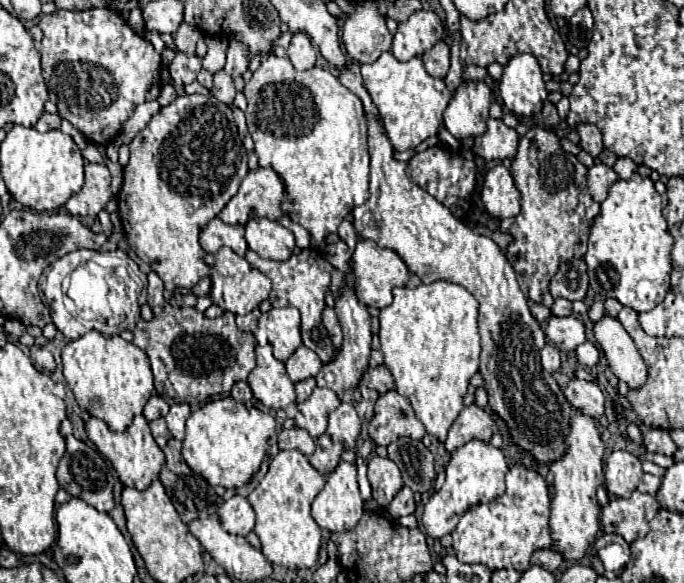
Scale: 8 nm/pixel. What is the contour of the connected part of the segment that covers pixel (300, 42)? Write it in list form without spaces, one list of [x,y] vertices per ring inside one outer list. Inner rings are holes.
[[[294,33],[290,47],[288,47],[288,59],[292,61],[296,71],[306,71],[312,69],[316,63],[316,55],[318,51],[314,49],[310,37],[306,33]]]

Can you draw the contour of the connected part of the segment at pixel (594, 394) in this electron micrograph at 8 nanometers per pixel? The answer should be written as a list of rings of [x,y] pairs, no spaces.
[[[574,377],[568,381],[564,395],[572,407],[582,409],[586,415],[592,415],[594,419],[598,419],[604,413],[604,393],[592,381]]]

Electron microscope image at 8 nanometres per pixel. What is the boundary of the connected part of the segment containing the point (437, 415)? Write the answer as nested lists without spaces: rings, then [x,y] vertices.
[[[434,281],[430,285],[424,285],[422,283],[422,285],[414,287],[414,289],[410,289],[410,287],[396,287],[392,293],[394,293],[392,305],[390,307],[384,307],[380,311],[380,345],[382,345],[382,353],[384,353],[384,363],[386,363],[386,367],[390,369],[392,377],[394,377],[396,391],[410,399],[412,409],[414,409],[416,417],[422,421],[426,433],[432,435],[432,437],[436,437],[440,443],[444,443],[450,425],[454,423],[454,419],[458,417],[458,413],[464,409],[464,395],[466,395],[468,383],[470,383],[472,375],[478,371],[478,357],[480,357],[480,335],[478,335],[478,325],[476,325],[476,319],[478,319],[478,301],[462,285],[448,283],[448,281]]]

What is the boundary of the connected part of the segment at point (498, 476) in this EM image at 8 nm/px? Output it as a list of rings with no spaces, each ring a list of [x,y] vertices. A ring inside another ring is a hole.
[[[472,439],[460,449],[456,449],[446,465],[446,481],[440,491],[436,491],[428,503],[424,505],[424,515],[422,515],[422,525],[426,533],[434,539],[440,539],[448,535],[460,521],[460,517],[476,503],[488,503],[496,497],[500,497],[506,489],[504,485],[504,475],[508,471],[504,453],[496,447],[492,447],[486,441]]]

